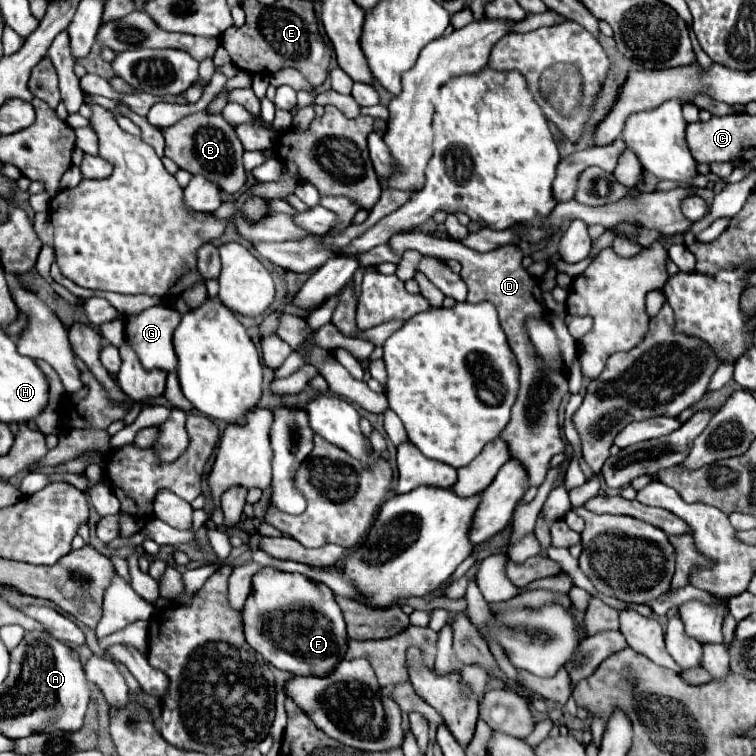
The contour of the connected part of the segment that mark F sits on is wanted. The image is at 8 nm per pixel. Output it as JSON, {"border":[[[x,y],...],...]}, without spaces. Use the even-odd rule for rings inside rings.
{"border":[[[274,567],[258,569],[252,579],[252,591],[242,607],[242,625],[246,643],[254,651],[258,651],[270,665],[290,671],[292,675],[326,677],[336,669],[336,665],[342,661],[346,653],[346,625],[332,589],[300,573],[284,573]]]}

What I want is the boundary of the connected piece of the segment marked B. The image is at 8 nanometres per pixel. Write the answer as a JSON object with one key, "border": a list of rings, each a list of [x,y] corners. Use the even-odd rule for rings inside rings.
{"border":[[[204,109],[186,115],[176,125],[164,127],[162,135],[166,139],[166,157],[170,157],[180,169],[210,179],[214,185],[220,187],[220,191],[230,195],[242,191],[242,187],[246,185],[248,173],[242,163],[244,147],[234,127],[222,117],[222,113],[208,113]]]}

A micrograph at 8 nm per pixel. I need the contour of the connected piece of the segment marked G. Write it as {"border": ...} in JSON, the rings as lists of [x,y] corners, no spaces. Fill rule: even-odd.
{"border":[[[164,305],[150,307],[150,309],[142,311],[140,315],[126,317],[126,327],[124,327],[126,341],[132,345],[134,353],[138,355],[138,359],[140,359],[140,363],[146,371],[160,369],[166,375],[176,371],[178,359],[176,359],[176,351],[172,347],[172,335],[174,335],[180,321],[182,321],[182,315],[176,309],[170,309],[170,307],[164,307]]]}

